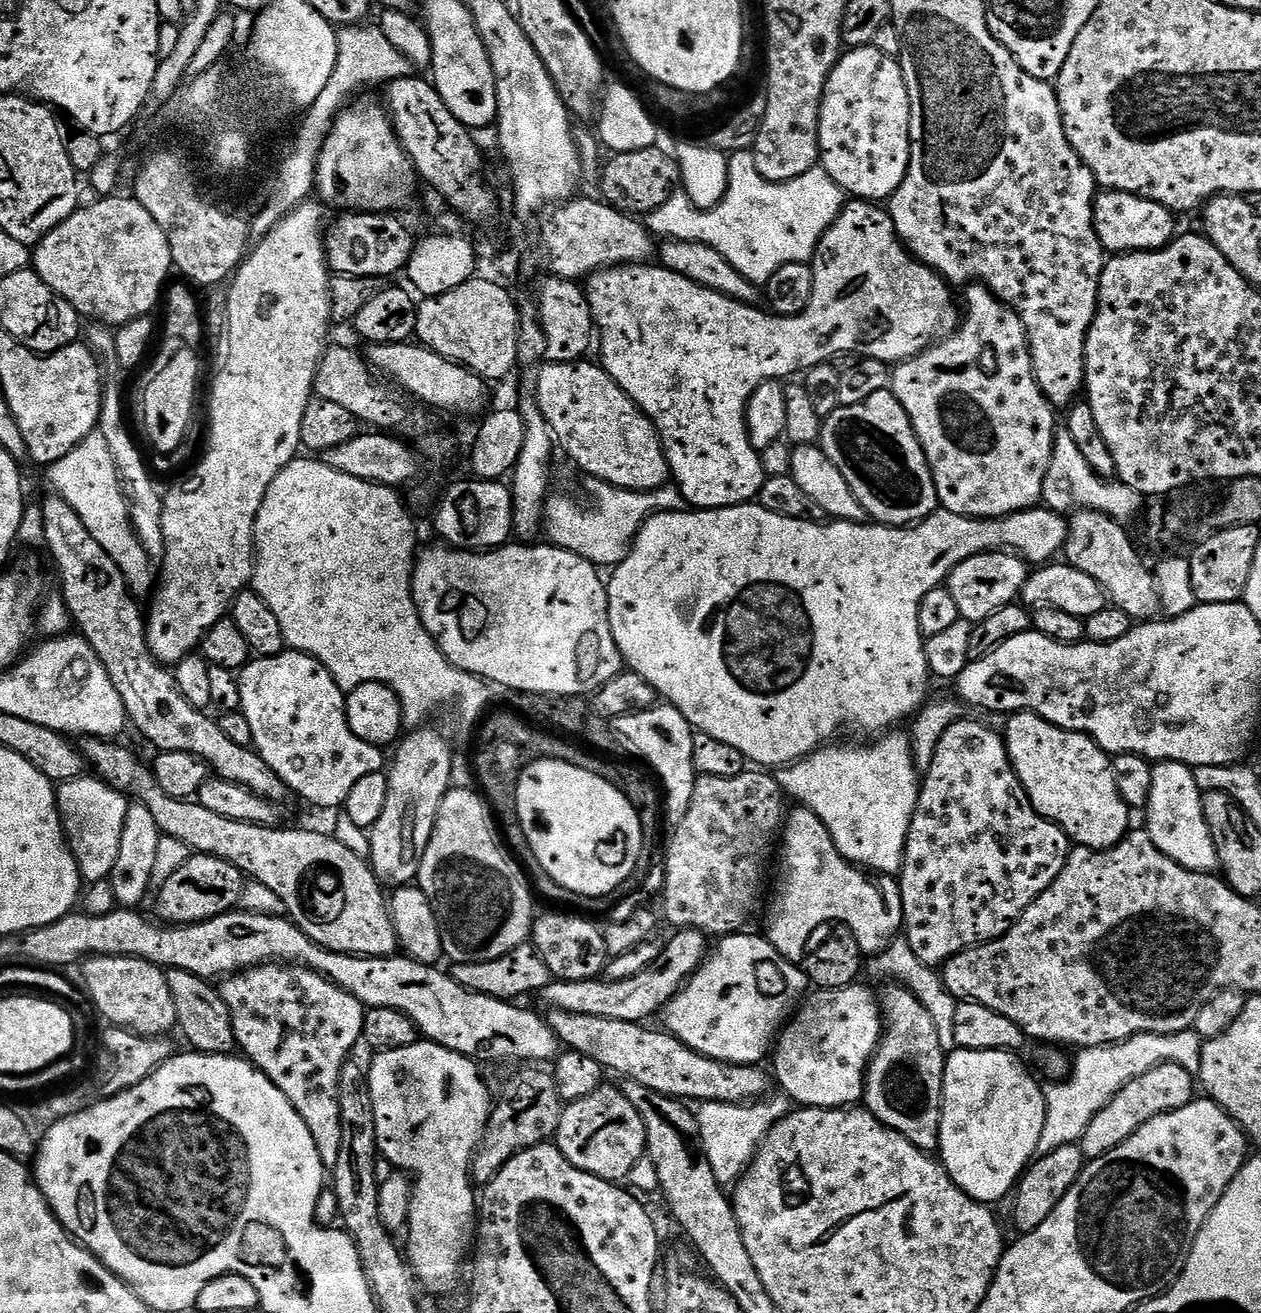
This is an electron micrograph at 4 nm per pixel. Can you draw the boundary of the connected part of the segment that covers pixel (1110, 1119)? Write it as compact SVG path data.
M1159 1064L1157 1068L1134 1078L1093 1118L1090 1126L1086 1126L1083 1136L1078 1141L1085 1157L1093 1160L1114 1150L1114 1146L1126 1142L1126 1138L1134 1135L1150 1118L1186 1106L1197 1095L1196 1088L1198 1092L1198 1084L1193 1073L1187 1072L1177 1064Z

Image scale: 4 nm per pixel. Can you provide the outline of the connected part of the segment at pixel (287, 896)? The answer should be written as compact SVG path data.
M85 736L78 747L87 767L99 779L147 806L161 836L184 842L193 853L222 858L238 866L245 877L278 894L292 923L318 946L351 956L391 956L397 951L386 892L384 896L381 881L365 857L342 846L327 831L307 832L304 828L238 822L206 810L195 799L174 798L158 786L155 771L120 743Z

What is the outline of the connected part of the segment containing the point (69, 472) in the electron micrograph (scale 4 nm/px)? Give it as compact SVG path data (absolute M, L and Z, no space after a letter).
M100 431L91 432L79 446L70 450L70 454L66 454L66 458L54 462L47 472L48 480L52 483L51 491L74 506L94 542L98 542L98 546L102 546L110 558L114 558L129 589L136 594L151 593L154 588L154 564L148 559L146 550L138 542L136 531L132 529L128 504L120 489L120 475L114 466L110 446L106 446L106 438L102 438Z

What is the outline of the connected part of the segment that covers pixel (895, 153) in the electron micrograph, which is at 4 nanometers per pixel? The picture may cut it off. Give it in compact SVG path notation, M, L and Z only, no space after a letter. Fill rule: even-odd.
M875 46L847 49L847 51L841 55L840 61L832 67L832 73L826 82L826 90L824 91L822 106L820 107L820 121L818 122L818 134L816 137L820 143L819 167L824 168L826 174L830 174L832 181L849 197L858 200L867 200L869 202L884 202L894 195L898 190L898 186L902 186L902 182L908 173L910 146L912 145L910 142L910 94L906 90L906 82L900 69L899 59L894 56L882 54L882 50L878 50Z

